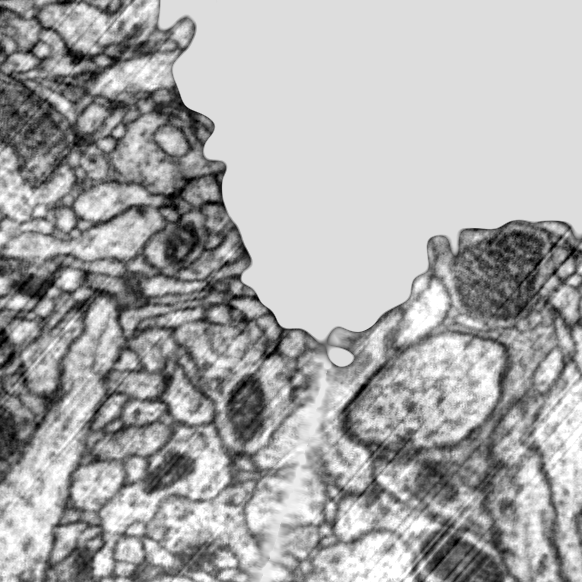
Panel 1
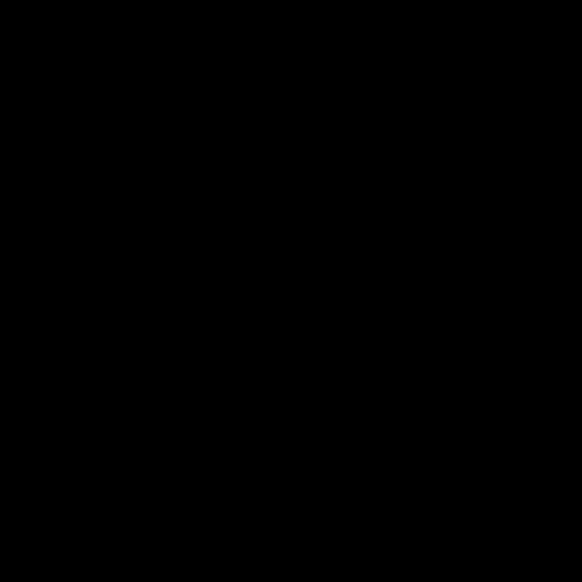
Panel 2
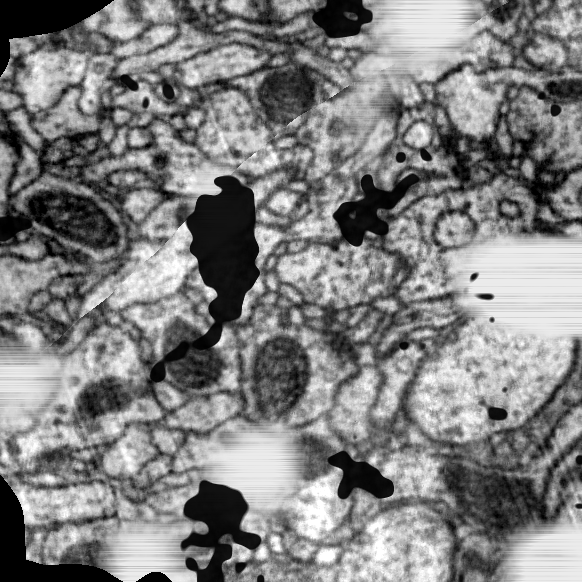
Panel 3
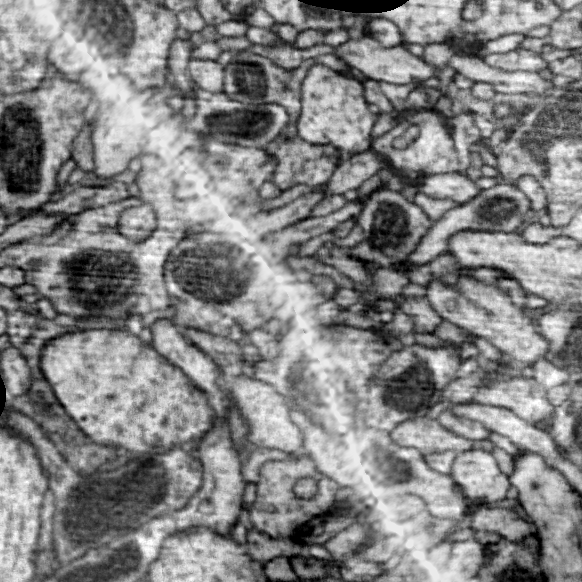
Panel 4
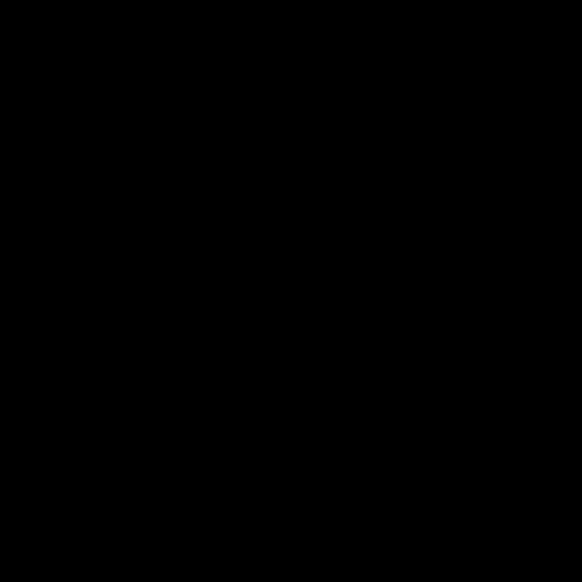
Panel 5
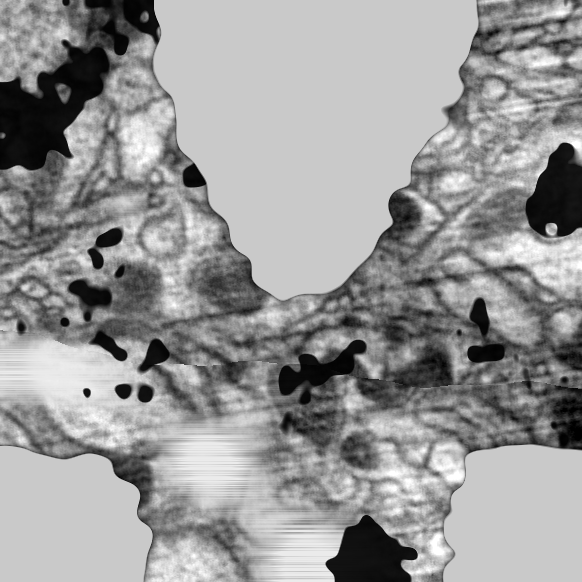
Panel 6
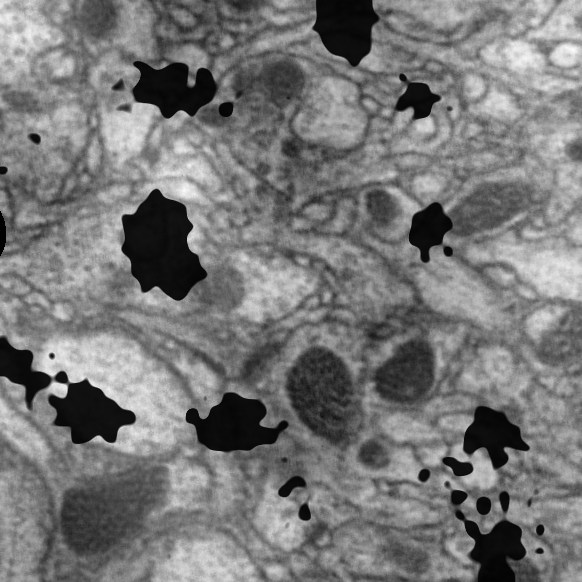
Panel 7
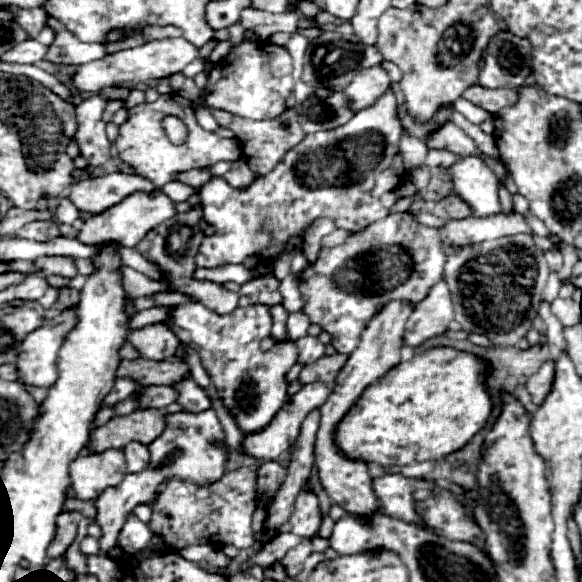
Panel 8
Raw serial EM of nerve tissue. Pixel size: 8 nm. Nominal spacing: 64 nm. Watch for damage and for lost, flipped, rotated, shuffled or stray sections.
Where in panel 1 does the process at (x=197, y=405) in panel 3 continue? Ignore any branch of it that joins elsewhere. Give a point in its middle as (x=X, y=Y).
(x=143, y=441)

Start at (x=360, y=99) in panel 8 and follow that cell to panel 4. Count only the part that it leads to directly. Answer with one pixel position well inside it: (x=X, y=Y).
(x=207, y=75)

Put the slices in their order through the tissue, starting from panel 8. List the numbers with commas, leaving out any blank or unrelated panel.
8, 1, 4, 6, 7, 3

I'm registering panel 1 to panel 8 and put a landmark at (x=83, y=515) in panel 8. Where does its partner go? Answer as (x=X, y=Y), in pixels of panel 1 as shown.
(x=80, y=527)

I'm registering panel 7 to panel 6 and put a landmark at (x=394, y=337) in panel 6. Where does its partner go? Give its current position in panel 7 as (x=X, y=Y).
(x=376, y=334)

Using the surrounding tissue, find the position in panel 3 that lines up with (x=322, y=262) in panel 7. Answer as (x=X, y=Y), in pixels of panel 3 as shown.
(x=276, y=249)

